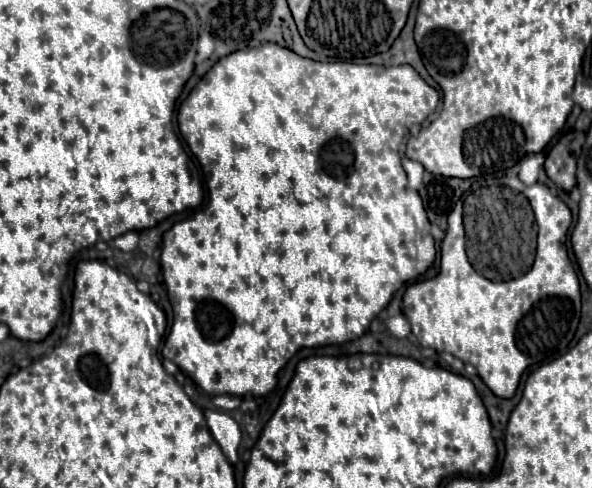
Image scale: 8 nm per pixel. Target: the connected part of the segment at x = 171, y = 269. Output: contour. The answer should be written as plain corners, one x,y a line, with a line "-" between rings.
267,42
255,50
237,50
221,58
201,78
201,82
181,102
181,136
203,166
209,202
191,218
173,224
161,242
161,270
173,306
173,326
161,354
187,372
197,386
209,394
267,394
277,384
277,372
299,350
323,344
343,344
359,338
371,320
389,304
391,296
409,280
423,274
435,260
435,242
423,202
415,190
407,186
407,174
401,166
399,146
407,128
421,124
435,112
439,94
431,88
413,66
375,66
351,62
315,62

